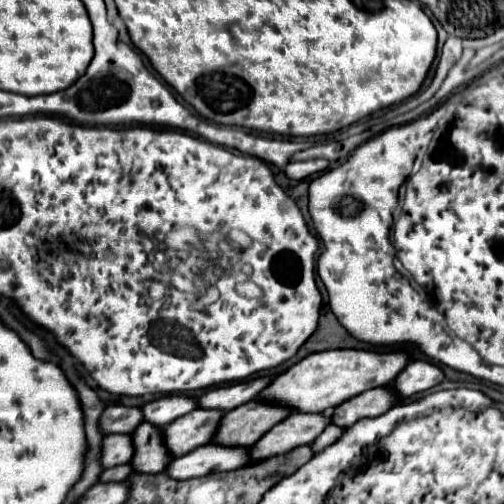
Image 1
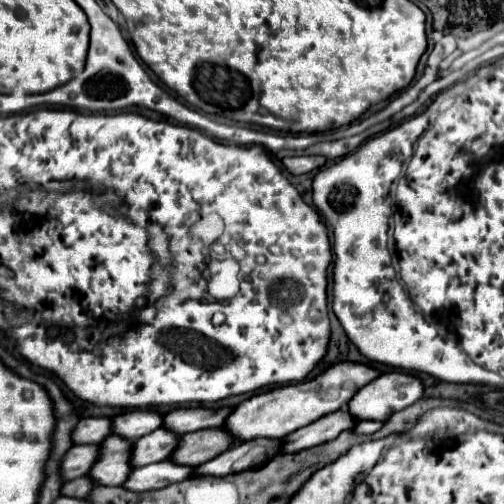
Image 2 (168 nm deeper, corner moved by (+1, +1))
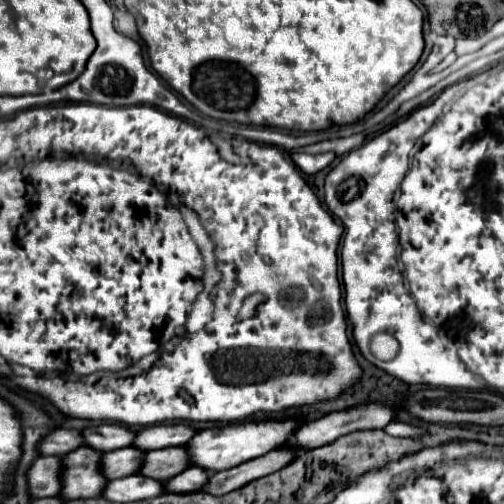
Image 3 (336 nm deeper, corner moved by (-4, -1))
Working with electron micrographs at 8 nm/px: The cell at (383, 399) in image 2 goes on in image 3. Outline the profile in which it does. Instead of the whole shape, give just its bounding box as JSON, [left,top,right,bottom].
[283,403,395,451]

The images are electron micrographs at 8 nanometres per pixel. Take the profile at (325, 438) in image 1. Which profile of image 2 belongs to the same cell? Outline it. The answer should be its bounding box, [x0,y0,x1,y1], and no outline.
[354,421,382,435]

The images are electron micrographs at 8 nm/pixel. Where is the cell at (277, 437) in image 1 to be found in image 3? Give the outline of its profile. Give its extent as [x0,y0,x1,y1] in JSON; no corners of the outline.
[163,467,209,493]

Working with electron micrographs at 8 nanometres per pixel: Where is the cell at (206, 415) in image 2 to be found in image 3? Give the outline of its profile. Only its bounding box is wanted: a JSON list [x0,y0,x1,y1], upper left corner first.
[131,425,195,451]

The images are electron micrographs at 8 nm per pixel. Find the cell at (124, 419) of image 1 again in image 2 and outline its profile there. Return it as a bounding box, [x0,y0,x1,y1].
[72,417,112,445]

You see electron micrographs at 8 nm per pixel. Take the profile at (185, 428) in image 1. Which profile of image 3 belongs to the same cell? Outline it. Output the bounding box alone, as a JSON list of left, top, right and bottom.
[101,447,143,479]

